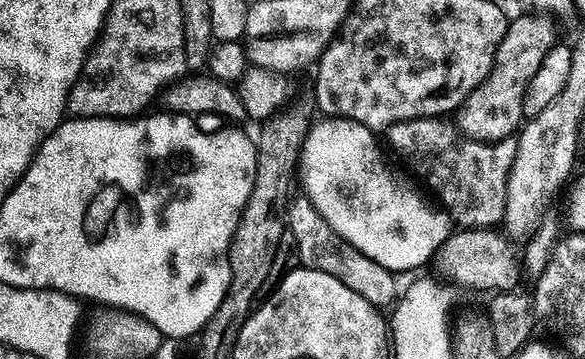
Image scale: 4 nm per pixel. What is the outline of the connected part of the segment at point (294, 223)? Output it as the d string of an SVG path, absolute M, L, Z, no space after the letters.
M298 196L295 202L293 199L289 203L288 234L289 237L294 237L292 246L296 251L296 258L298 254L299 260L302 261L299 263L305 269L328 272L328 276L336 276L340 284L345 284L347 288L352 288L352 292L364 296L368 304L379 308L393 307L400 294L400 285L398 286L397 280L394 279L397 277L380 264L376 264L376 260L364 256L364 252L352 248L352 244L348 244L348 240L341 238L330 227L328 220L324 220L324 216L316 212L314 205L305 196Z

